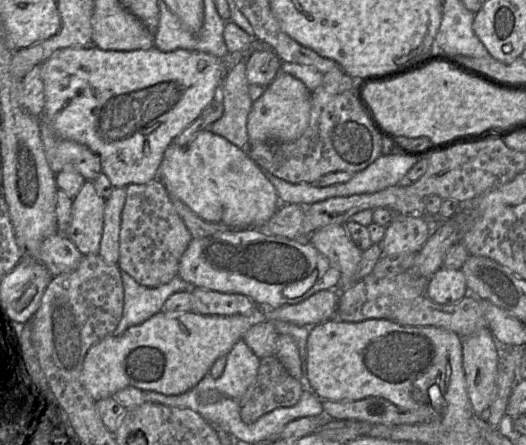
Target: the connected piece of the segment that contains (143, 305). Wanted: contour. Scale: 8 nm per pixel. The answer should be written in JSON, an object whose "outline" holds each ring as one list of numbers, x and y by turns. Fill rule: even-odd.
{"outline":[[121,272,124,289,122,317,113,334,120,335,129,327,139,325,162,311,165,301,173,293,190,291,194,286,175,276,158,287,146,287,137,283,128,273]]}

